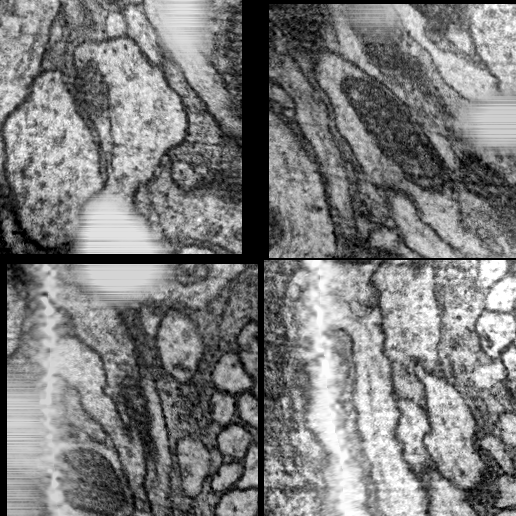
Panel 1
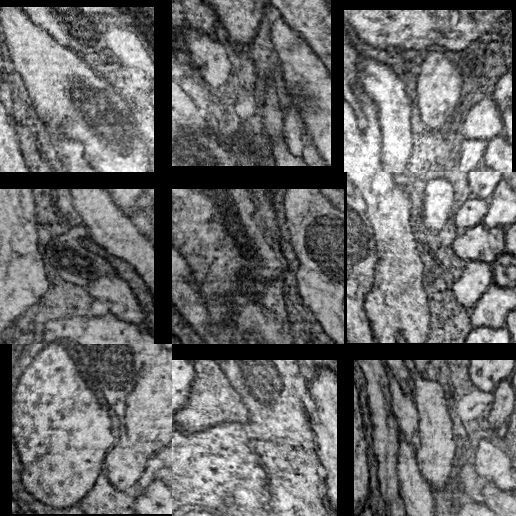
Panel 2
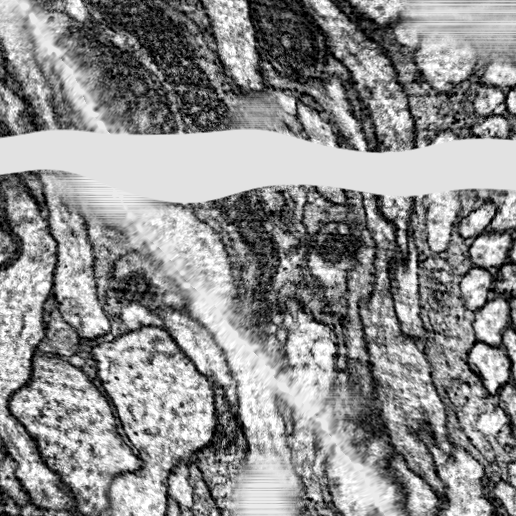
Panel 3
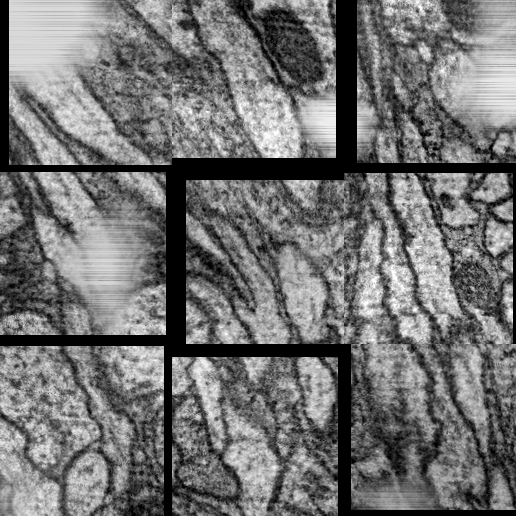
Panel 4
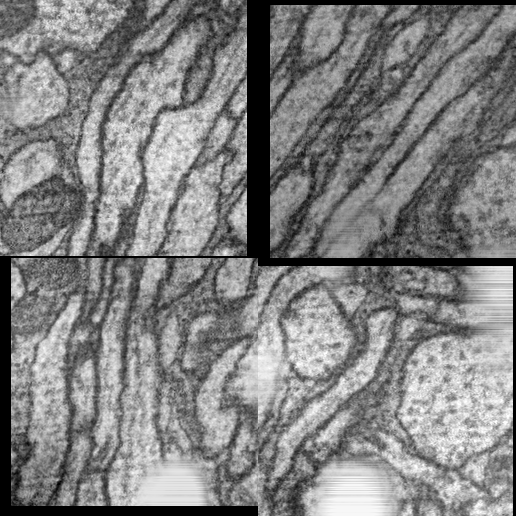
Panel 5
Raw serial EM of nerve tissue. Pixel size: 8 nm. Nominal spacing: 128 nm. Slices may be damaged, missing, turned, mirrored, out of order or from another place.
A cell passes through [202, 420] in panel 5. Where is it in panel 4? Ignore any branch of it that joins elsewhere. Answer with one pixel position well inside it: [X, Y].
[272, 336]

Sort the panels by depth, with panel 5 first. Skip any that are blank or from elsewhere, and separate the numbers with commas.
5, 4, 3, 1, 2

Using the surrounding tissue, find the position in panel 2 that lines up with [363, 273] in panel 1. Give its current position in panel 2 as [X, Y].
[354, 269]

